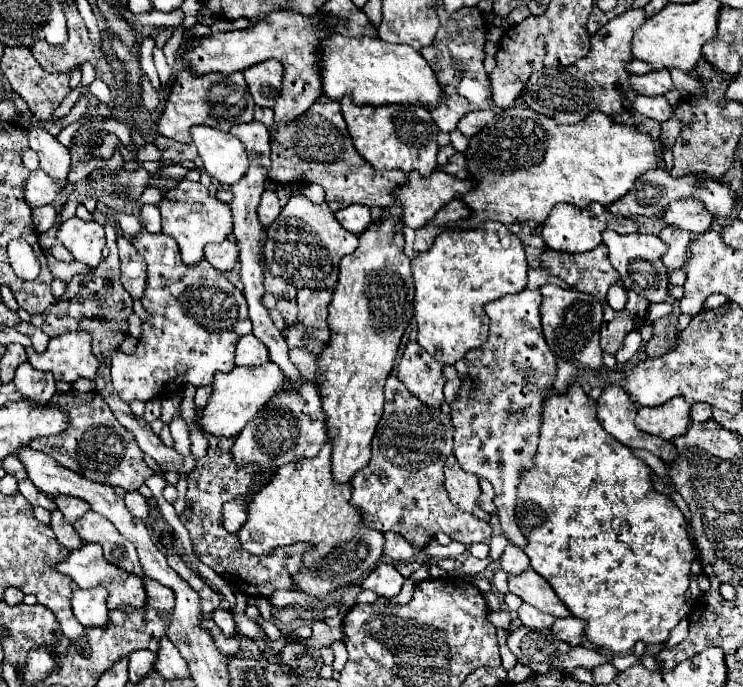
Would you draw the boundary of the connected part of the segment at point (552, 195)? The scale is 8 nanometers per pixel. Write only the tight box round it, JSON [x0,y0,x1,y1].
[454,108,664,228]

